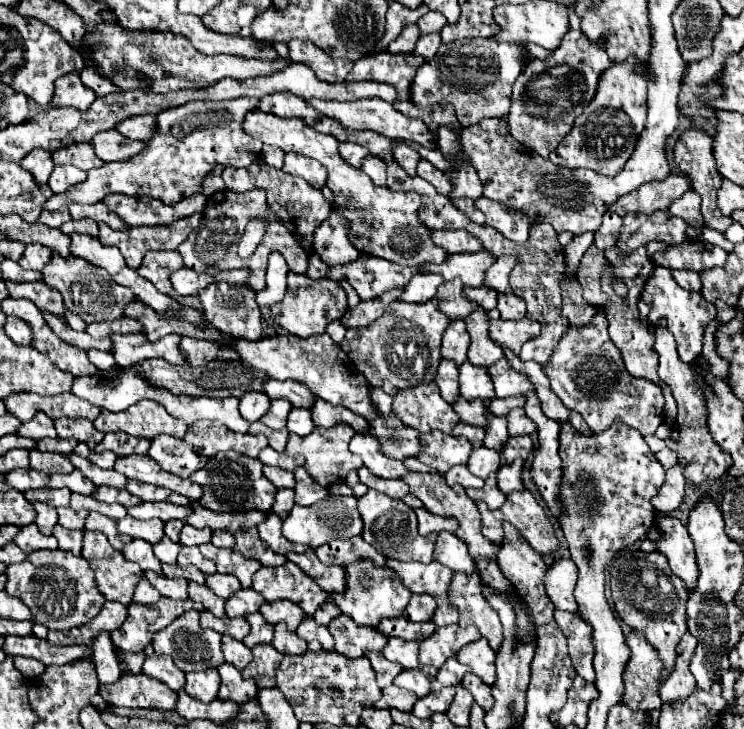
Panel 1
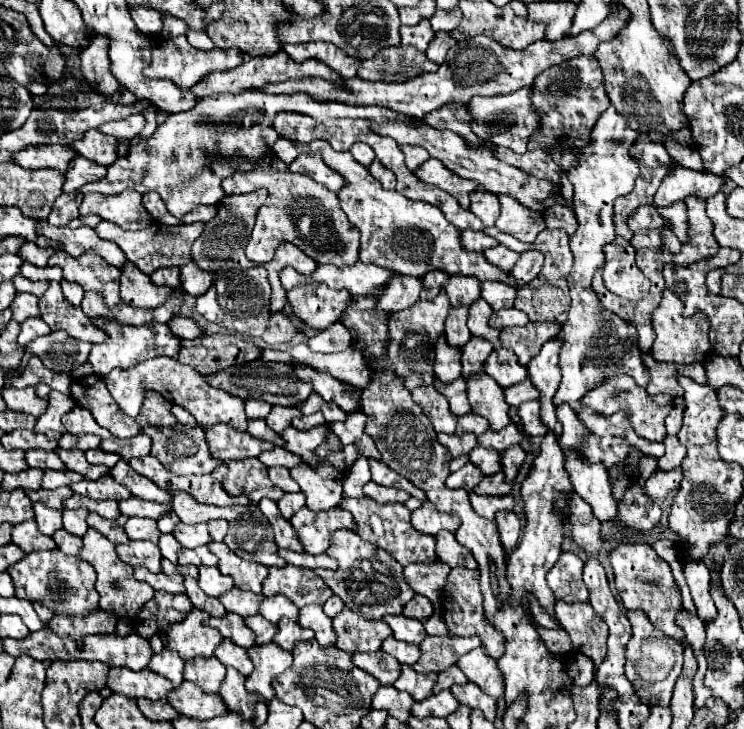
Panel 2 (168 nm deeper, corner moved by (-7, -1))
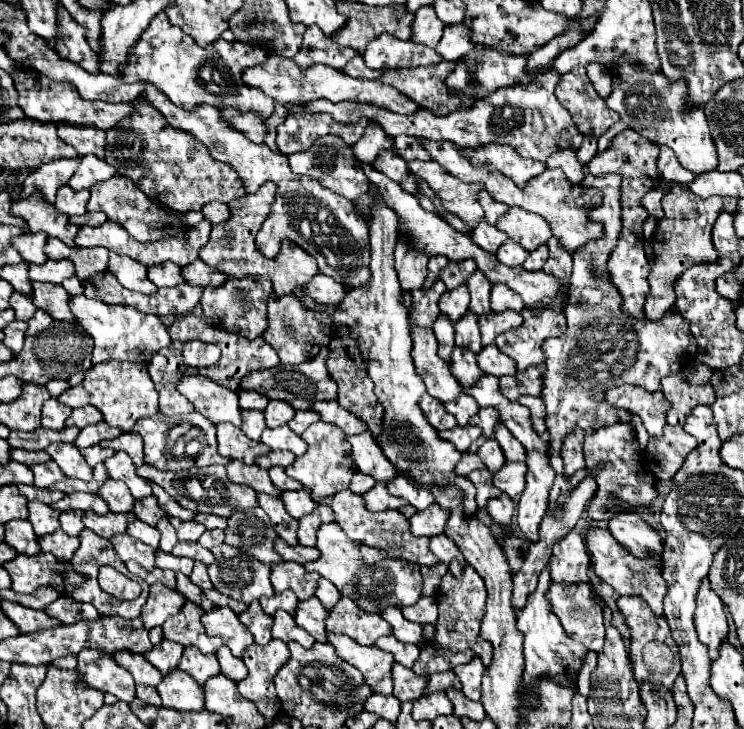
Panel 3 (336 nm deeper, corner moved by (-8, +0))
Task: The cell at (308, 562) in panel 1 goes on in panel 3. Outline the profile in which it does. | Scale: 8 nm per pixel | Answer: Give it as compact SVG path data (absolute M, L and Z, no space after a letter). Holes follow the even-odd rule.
M282 539L276 541L276 551L282 555L284 561L294 561L294 563L300 563L300 565L306 565L306 563L316 561L320 557L320 551L316 547L304 547L304 545L290 547Z

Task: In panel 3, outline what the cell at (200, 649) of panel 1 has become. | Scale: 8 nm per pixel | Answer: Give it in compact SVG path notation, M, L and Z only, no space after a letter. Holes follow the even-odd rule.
M190 601L184 605L184 609L168 617L168 621L162 625L164 637L170 641L180 643L182 647L198 647L202 653L216 653L216 649L222 647L220 637L208 637L204 631L204 625L200 621L202 609L198 605L192 605Z

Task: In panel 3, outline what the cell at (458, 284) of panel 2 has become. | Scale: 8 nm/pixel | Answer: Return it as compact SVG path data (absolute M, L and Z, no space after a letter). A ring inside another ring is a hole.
M464 261L464 263L450 263L444 273L440 273L440 279L446 283L448 289L456 289L466 283L466 279L476 271L474 261Z

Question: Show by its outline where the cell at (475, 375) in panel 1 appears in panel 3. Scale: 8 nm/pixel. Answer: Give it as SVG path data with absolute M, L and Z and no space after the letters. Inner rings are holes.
M466 313L462 317L462 321L458 321L456 325L456 345L462 349L470 349L474 353L480 353L484 349L482 341L480 341L480 331L478 331L478 317L474 313Z

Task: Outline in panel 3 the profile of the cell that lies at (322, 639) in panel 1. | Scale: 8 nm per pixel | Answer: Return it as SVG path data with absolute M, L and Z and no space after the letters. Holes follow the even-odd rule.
M310 597L308 601L300 601L294 615L296 623L320 643L326 641L326 625L324 625L326 617L328 617L328 611L320 605L316 597Z

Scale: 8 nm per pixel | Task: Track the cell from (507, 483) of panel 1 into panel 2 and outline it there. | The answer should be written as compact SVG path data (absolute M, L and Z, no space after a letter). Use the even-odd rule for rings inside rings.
M511 446L511 450L503 450L501 454L501 470L505 474L505 478L511 482L515 480L521 464L525 462L525 452L521 446Z

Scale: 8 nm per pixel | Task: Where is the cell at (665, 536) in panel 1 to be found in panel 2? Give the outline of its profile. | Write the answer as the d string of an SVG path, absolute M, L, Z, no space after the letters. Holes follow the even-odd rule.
M687 560L683 572L685 572L687 584L689 584L695 608L697 608L697 616L703 620L703 624L715 620L717 610L715 610L711 592L709 592L709 570L707 570L707 566L703 562Z

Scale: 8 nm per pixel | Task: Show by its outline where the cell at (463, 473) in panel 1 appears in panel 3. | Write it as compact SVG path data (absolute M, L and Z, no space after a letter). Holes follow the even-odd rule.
M464 453L456 465L456 475L468 475L470 471L476 471L476 469L484 469L484 463L480 461L480 457Z

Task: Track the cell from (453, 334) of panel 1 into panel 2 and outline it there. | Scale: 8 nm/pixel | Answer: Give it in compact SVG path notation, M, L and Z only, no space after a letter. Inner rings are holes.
M457 306L449 310L445 322L445 336L453 346L463 346L469 340L471 334L467 330L467 306Z

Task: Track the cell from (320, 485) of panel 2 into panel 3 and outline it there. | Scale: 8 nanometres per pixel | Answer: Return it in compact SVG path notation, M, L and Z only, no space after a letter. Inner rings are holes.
M318 421L312 427L308 427L306 433L302 433L302 437L308 443L308 451L286 469L286 475L300 481L306 489L310 489L310 497L316 503L326 497L334 497L342 489L348 489L356 465L352 465L352 457L350 457L352 453L348 449L348 443L344 441L342 429L338 429L332 423Z

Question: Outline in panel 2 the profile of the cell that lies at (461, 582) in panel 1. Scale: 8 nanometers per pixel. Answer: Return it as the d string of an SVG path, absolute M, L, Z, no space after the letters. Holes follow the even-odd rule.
M453 568L447 576L447 586L443 590L443 620L447 622L447 636L459 638L459 636L479 636L485 652L491 658L499 658L505 650L505 638L501 632L497 632L483 614L483 594L479 590L479 570L467 570L467 568Z

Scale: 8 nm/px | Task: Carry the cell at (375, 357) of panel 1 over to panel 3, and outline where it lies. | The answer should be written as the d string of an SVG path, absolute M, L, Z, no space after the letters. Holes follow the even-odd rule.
M438 279L430 289L416 289L412 293L412 309L410 309L410 323L416 327L432 327L440 315L438 301L444 295L446 285Z

